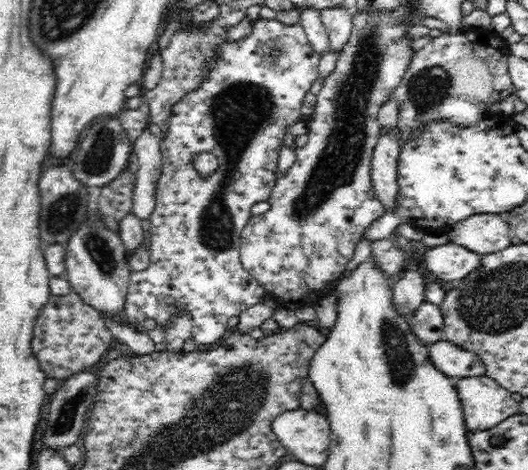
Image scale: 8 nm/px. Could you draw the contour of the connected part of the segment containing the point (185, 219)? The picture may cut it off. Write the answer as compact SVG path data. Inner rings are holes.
M276 19L273 20L255 20L252 21L252 32L249 36L238 40L225 42L219 50L217 50L217 56L215 56L215 64L211 66L209 70L209 76L201 82L201 86L197 91L193 90L189 94L185 95L184 98L172 107L171 117L168 121L168 132L163 135L160 141L160 152L162 155L162 172L157 179L156 187L154 188L154 209L150 216L151 228L149 228L150 238L150 263L149 266L145 267L145 270L132 271L128 293L125 299L124 309L125 318L129 322L128 326L133 327L135 330L142 332L143 334L149 335L153 341L157 343L157 330L163 328L163 316L167 316L167 308L165 304L177 304L173 310L179 310L181 312L181 317L184 314L189 314L191 318L191 330L189 330L189 338L195 342L197 346L211 346L219 340L223 339L223 333L229 329L227 326L227 320L231 316L239 316L244 310L259 304L262 301L265 294L265 289L262 288L259 281L251 277L245 269L242 268L240 261L240 239L241 232L248 220L252 217L251 206L256 202L265 202L268 200L270 195L270 190L276 183L275 173L277 173L278 168L278 157L279 148L284 139L286 131L294 124L303 119L301 114L301 107L305 95L310 92L311 84L315 80L320 80L321 76L318 71L319 64L319 54L314 52L314 48L310 45L307 35L305 34L305 29L299 24L284 25ZM209 151L220 160L220 166L217 171L208 178L203 178L200 174L195 171L195 166L193 166L193 155L201 154L201 152ZM147 318L153 318L157 320L157 326L153 330L145 330L143 322Z

